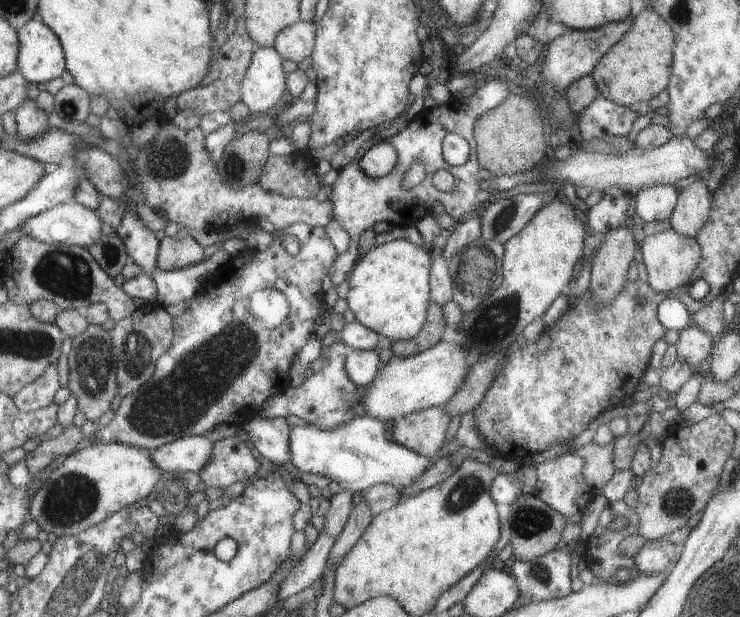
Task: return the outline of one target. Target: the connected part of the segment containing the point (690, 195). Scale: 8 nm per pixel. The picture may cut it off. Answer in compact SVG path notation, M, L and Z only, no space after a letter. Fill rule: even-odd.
M698 177L693 184L683 188L679 193L676 206L669 218L671 227L678 234L696 238L699 230L706 224L710 211L706 177Z

